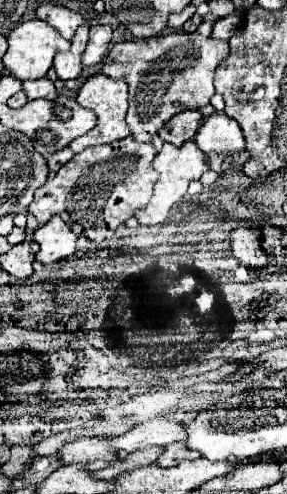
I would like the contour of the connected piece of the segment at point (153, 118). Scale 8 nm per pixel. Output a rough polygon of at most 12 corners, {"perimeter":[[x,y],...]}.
{"perimeter":[[169,33],[115,43],[101,73],[129,85],[149,143],[215,95],[229,41]]}

